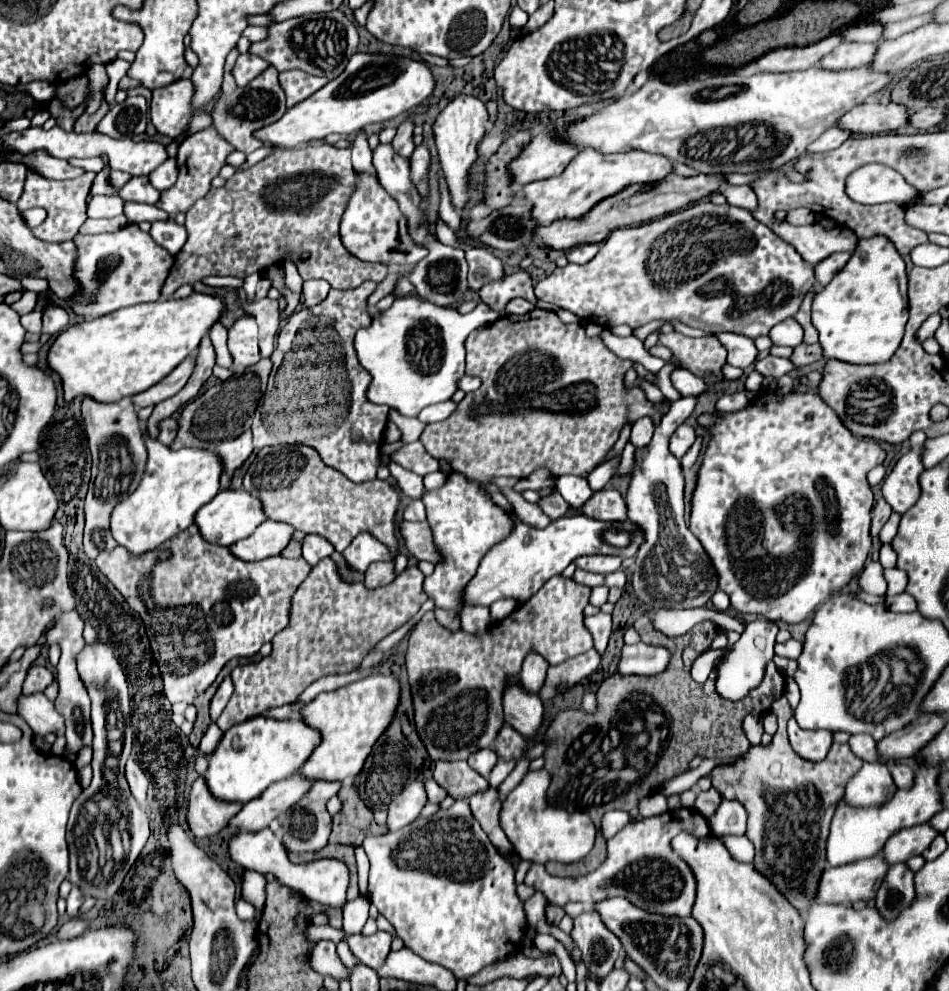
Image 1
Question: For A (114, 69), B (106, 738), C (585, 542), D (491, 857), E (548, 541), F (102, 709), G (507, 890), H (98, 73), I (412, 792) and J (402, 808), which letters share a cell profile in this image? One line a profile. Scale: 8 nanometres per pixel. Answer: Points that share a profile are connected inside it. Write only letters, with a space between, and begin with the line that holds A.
A
B F
C E
D G
H
I J

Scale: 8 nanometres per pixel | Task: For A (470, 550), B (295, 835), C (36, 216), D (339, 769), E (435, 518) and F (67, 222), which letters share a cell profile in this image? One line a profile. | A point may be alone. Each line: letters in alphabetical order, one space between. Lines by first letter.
A E
B
C
D
F

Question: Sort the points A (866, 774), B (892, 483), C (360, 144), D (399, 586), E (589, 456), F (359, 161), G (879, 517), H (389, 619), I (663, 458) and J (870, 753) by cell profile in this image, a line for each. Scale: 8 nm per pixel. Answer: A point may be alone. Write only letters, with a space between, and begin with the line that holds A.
A
B
C F
D H
E
G
I
J

